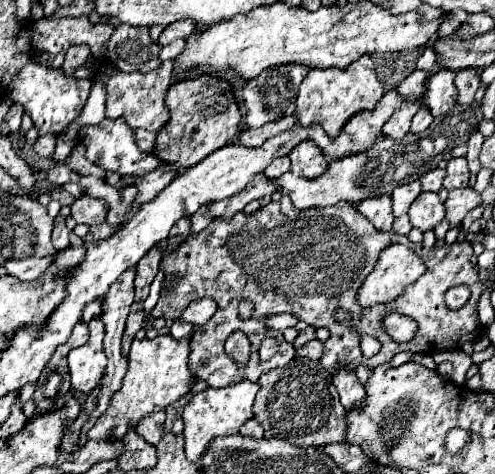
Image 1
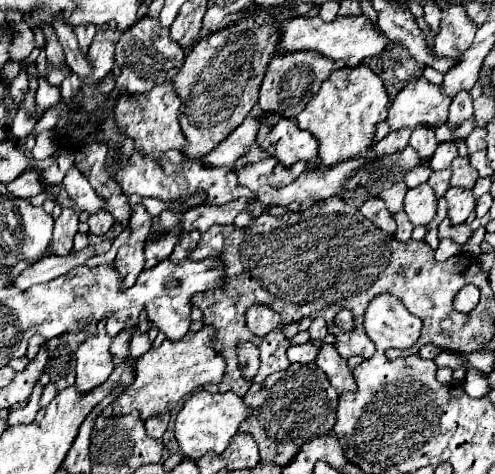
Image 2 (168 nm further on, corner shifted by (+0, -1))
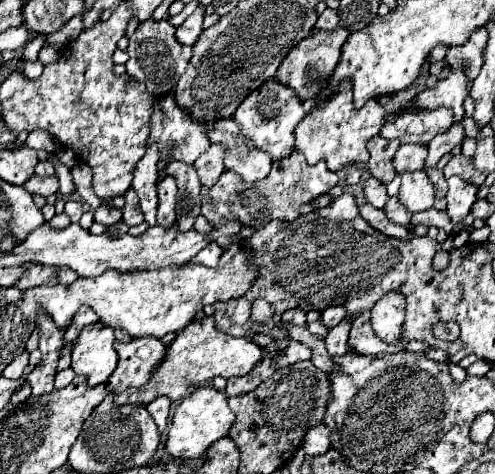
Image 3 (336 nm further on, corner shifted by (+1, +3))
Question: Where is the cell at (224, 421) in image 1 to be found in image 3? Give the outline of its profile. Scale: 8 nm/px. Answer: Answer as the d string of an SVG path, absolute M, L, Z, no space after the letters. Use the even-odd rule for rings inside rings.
M214 386L194 388L176 408L172 424L168 428L166 452L174 458L198 458L208 446L224 436L228 436L230 426L234 424L234 412L228 408L226 394L218 392Z

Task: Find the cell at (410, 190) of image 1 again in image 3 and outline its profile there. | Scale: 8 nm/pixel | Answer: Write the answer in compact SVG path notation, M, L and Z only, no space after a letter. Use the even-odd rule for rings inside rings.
M368 178L364 182L364 198L368 204L376 206L376 208L384 208L384 204L388 202L388 194L386 194L386 186L380 180Z

